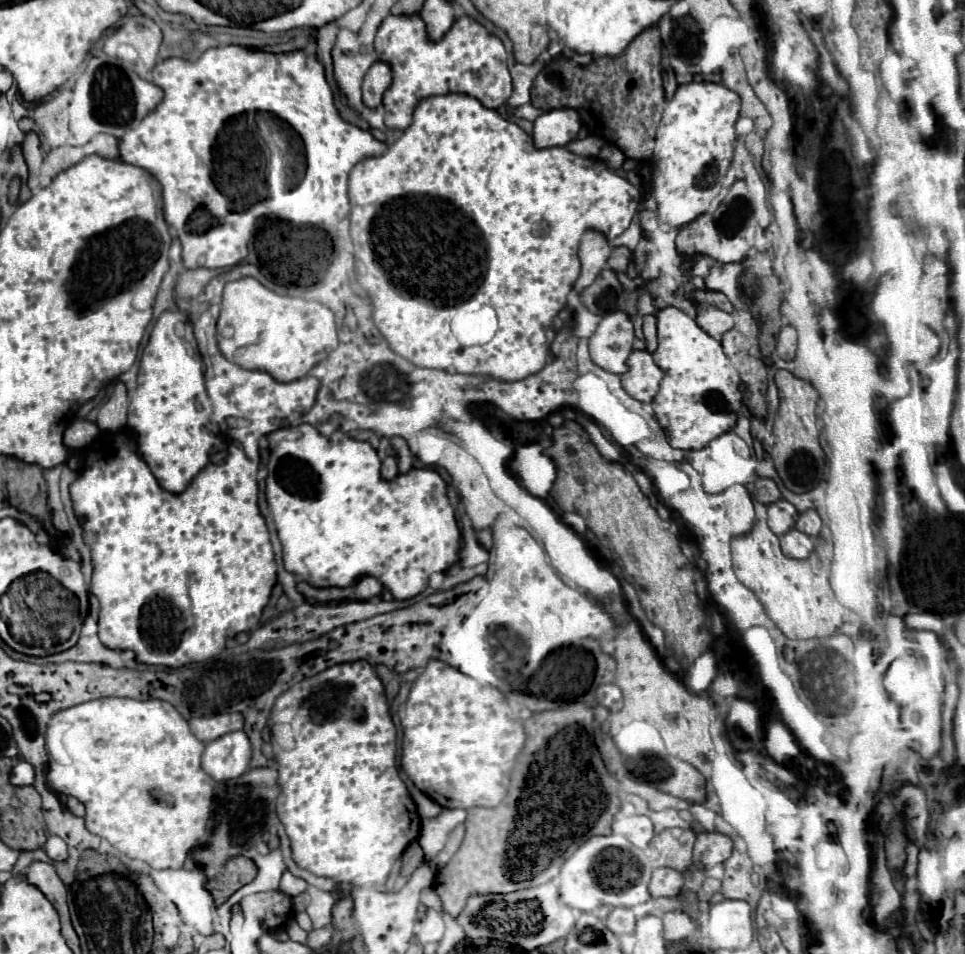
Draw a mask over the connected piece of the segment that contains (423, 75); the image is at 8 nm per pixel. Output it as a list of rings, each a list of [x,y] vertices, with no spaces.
[[[389,15],[377,31],[375,51],[393,71],[393,83],[383,95],[385,125],[391,131],[407,129],[415,105],[431,95],[465,93],[489,109],[497,109],[511,95],[507,51],[501,39],[491,37],[491,33],[469,15],[455,19],[439,41],[429,39],[421,15]]]

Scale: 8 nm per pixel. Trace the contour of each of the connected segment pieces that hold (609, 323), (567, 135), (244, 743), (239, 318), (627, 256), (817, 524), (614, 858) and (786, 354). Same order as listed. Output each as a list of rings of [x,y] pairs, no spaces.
[[[609,313],[601,319],[595,333],[589,337],[591,361],[611,373],[627,371],[627,357],[633,351],[633,323],[625,313]]]
[[[553,109],[533,121],[535,147],[565,147],[579,133],[579,113],[575,109]]]
[[[233,731],[205,745],[201,765],[215,781],[227,781],[243,775],[249,769],[249,761],[251,743],[245,731]]]
[[[253,277],[225,285],[217,321],[217,343],[231,363],[249,371],[269,373],[281,383],[305,377],[311,367],[339,345],[335,317],[329,307],[301,297],[277,295]]]
[[[615,247],[609,257],[609,267],[613,271],[627,271],[629,261],[631,261],[631,251],[627,247]]]
[[[809,509],[809,511],[801,513],[799,519],[797,519],[797,523],[795,523],[795,529],[807,533],[809,537],[817,537],[819,531],[821,531],[821,519],[819,519],[817,511]]]
[[[651,807],[642,808],[639,815],[637,812],[633,814],[633,817],[624,814],[621,819],[621,825],[615,827],[615,829],[621,829],[621,833],[629,839],[628,841],[625,837],[621,837],[621,835],[591,837],[585,845],[581,845],[581,847],[565,861],[565,865],[561,867],[561,875],[559,875],[559,877],[561,877],[559,895],[561,895],[561,901],[563,901],[565,905],[571,905],[573,909],[581,909],[581,911],[593,911],[595,905],[609,903],[609,905],[613,905],[613,907],[631,909],[633,915],[635,915],[635,913],[655,913],[655,911],[657,911],[657,913],[667,913],[676,910],[671,909],[671,903],[677,903],[678,909],[679,902],[674,901],[678,893],[677,895],[673,895],[673,897],[657,897],[657,899],[655,899],[653,895],[649,895],[649,889],[647,889],[647,885],[651,883],[651,875],[653,875],[655,869],[671,869],[671,867],[653,867],[653,865],[649,863],[647,851],[649,851],[649,843],[651,843],[653,832],[656,833],[657,831],[655,831],[653,821],[647,819],[647,815],[645,815],[647,809],[649,809],[649,811],[663,811],[663,809],[651,809]]]
[[[783,327],[777,339],[777,355],[785,361],[791,361],[795,357],[797,347],[797,331],[793,327]]]

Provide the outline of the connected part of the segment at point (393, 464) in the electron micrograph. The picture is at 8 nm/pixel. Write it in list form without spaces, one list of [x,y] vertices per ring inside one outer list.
[[[393,455],[385,457],[385,459],[383,459],[383,467],[381,467],[383,479],[393,479],[397,473],[399,473],[399,471],[397,471],[397,457],[393,457]]]

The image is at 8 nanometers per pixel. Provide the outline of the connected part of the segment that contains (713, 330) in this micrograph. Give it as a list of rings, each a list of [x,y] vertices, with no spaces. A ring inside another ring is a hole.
[[[699,307],[695,321],[717,341],[721,341],[721,335],[733,327],[733,317],[717,307]]]

